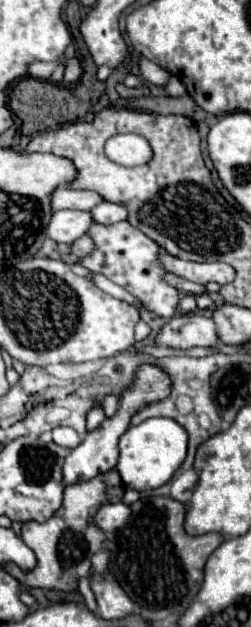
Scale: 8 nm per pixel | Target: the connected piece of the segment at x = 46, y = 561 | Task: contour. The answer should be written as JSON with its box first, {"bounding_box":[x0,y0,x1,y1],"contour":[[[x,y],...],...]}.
{"bounding_box":[19,478,105,590],"contour":[[[97,478],[87,482],[69,484],[65,488],[63,506],[45,522],[29,520],[21,528],[23,542],[35,552],[37,566],[27,574],[19,574],[21,584],[27,588],[55,588],[55,590],[75,590],[81,576],[91,572],[91,556],[103,546],[105,534],[97,530],[93,514],[101,504],[105,504],[105,492]]]}

